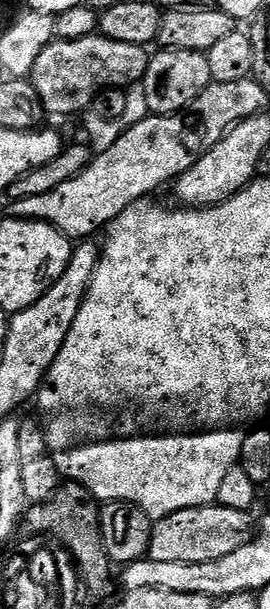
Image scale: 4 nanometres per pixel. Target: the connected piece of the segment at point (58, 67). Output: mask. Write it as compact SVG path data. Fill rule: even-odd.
M102 34L83 40L55 40L39 55L31 75L33 87L39 92L46 111L73 114L84 106L92 107L98 93L108 88L127 88L140 83L151 60L150 51L141 45L113 41Z

